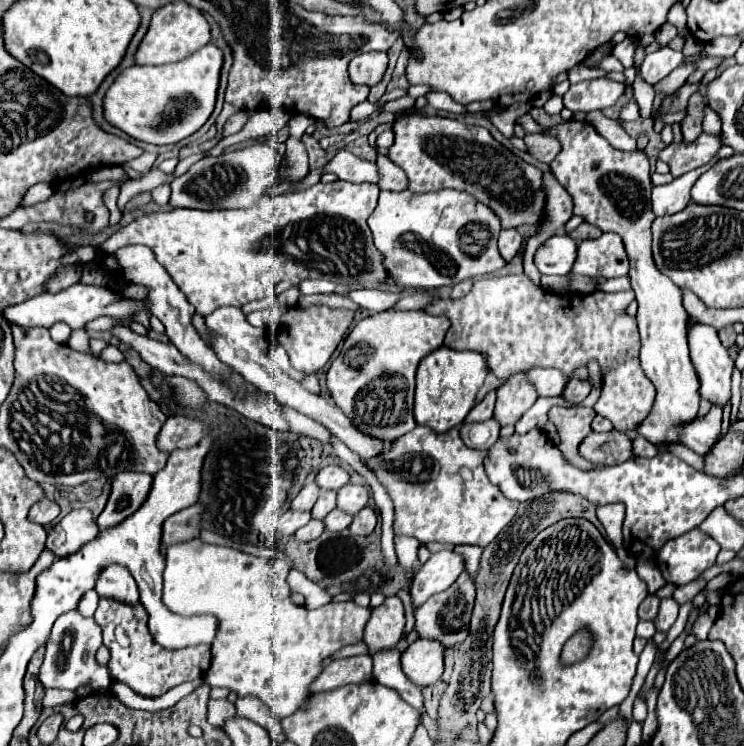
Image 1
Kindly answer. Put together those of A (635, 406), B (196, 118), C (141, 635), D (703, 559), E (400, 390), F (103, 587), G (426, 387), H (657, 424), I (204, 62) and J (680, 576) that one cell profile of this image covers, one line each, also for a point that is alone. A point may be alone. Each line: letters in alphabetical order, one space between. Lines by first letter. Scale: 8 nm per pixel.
A
B I
C
D J
E
F
G
H

